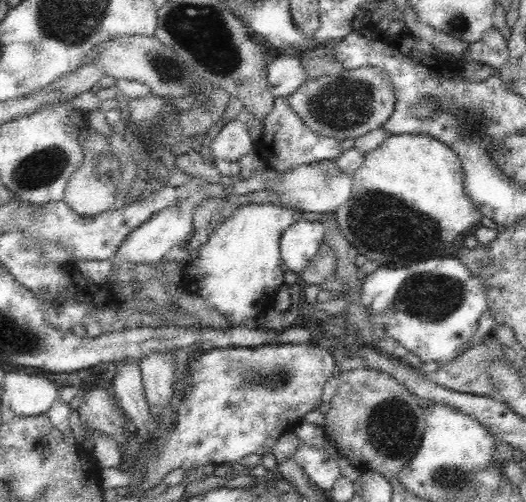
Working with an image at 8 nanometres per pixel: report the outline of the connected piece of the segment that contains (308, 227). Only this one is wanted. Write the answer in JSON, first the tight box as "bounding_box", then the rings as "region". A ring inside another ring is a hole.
{"bounding_box":[280,220,325,278],"region":[[[299,220],[289,225],[280,241],[282,263],[289,269],[289,278],[300,275],[324,241],[325,224]]]}

